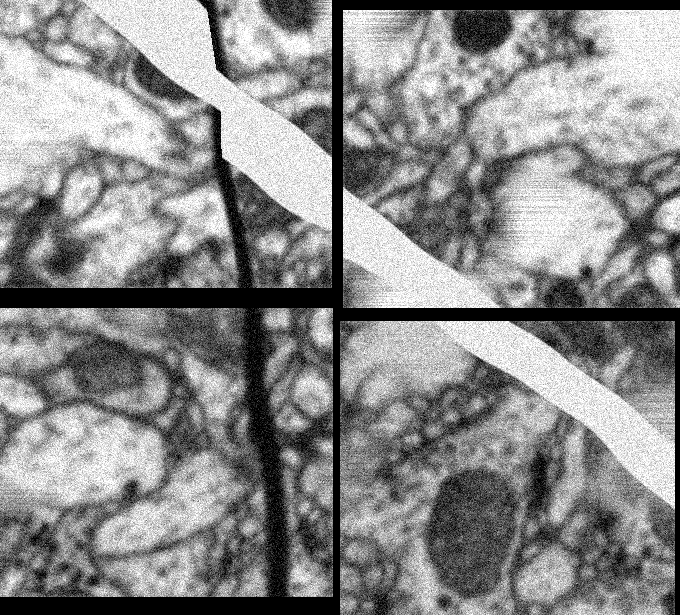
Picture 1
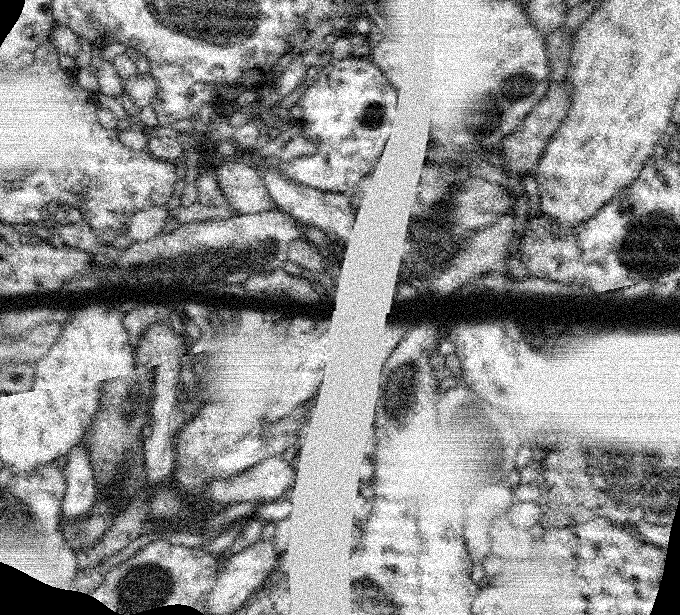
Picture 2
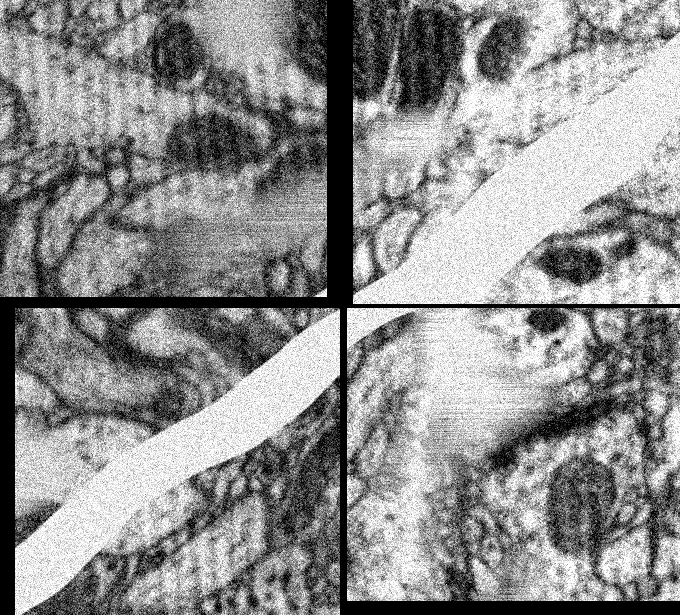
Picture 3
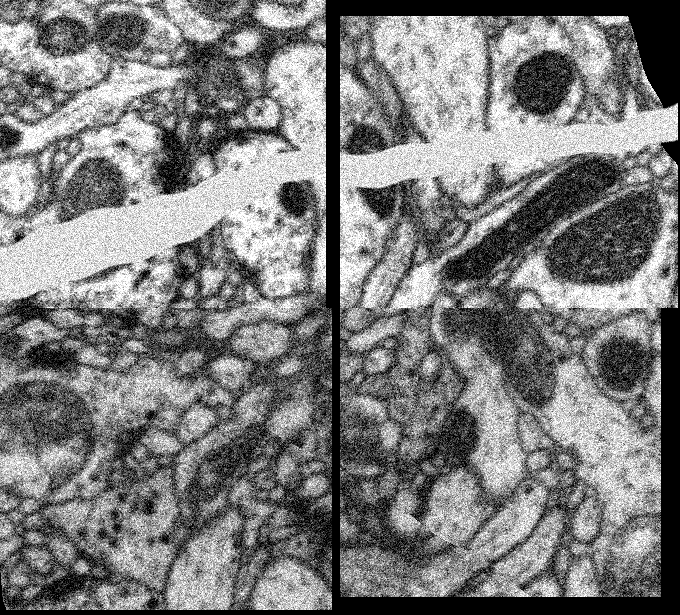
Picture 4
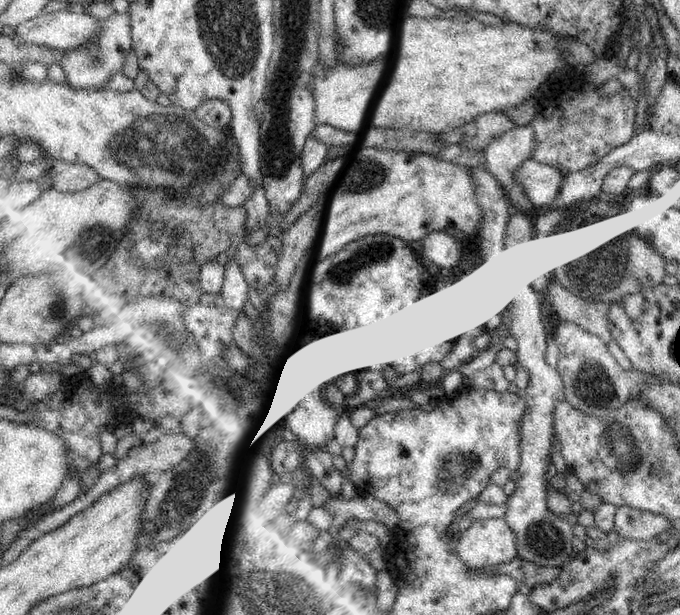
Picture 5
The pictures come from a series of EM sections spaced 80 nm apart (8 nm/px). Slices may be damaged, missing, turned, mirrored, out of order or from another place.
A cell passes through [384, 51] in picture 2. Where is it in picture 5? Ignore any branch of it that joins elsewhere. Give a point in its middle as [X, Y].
[443, 250]

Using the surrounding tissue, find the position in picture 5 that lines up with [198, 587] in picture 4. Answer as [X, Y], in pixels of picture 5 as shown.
[103, 542]

